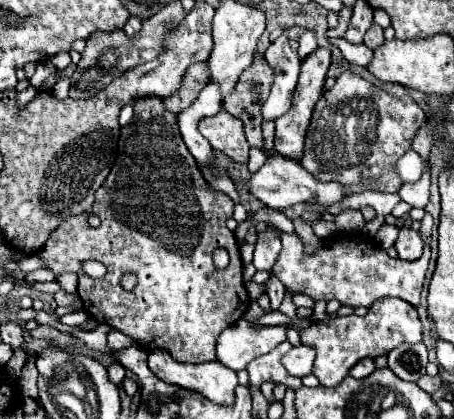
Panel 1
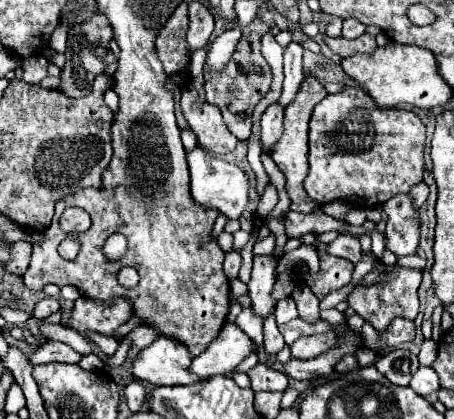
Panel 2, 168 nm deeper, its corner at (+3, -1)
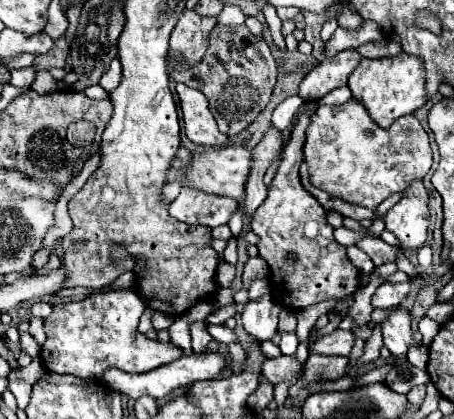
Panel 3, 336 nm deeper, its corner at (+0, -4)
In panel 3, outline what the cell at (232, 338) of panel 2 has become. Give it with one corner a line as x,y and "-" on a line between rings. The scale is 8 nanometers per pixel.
194,353
190,357
180,357
168,365
162,365
162,367
156,367
152,371
146,371
146,373
124,373
120,369
108,369
102,377
102,381
118,391
118,393
124,393
132,399
138,399
138,397
154,397
154,399
164,399
168,397
172,391
180,389
180,387
190,387
192,383
198,383
198,381
208,381
208,379
214,379
216,375
220,375
224,369
224,357
222,355
216,355
216,353

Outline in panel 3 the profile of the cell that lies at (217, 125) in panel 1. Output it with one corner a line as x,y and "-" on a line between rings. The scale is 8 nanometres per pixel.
182,83
176,85
176,93
180,97
180,109
182,109
186,137
192,143
204,145
204,147
228,145
228,137
218,131
214,117
210,117
206,97
198,89
186,87

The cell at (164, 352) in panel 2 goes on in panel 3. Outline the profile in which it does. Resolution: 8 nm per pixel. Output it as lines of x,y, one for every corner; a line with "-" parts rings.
108,291
88,295
82,301
58,303
54,311
44,319
46,343
42,345
40,359
52,373
74,375
82,381
102,379
102,373
110,367
142,373
160,365
172,363
182,357
182,351
172,343
152,341
138,331
139,318
146,305
134,291

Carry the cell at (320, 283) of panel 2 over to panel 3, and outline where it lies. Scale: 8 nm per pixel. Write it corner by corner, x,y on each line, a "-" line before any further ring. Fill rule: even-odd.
308,103
310,109
298,117
290,141
284,145
282,163
278,167
276,177
268,187
266,201
258,207
250,229
260,237
258,255
270,267
272,295
274,299
288,309
300,311
310,305
316,305
326,299
344,299
352,295
360,285
360,271
350,263
346,255
346,247
340,245
332,231
334,227
326,219
324,207
302,187
300,183
300,163
302,163
302,147
306,137
306,125
310,123
310,115
316,111
316,103
-
286,251
296,253
296,263
286,261

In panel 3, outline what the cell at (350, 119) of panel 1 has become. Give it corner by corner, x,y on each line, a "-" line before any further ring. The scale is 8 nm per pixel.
350,99
348,103
344,103
340,107
322,105
316,109
316,113
310,117
310,125
306,129
304,159
310,169
312,185
316,185
318,189
322,189
334,197
348,201
348,203
376,209
392,193
406,191
414,179
422,179
430,171
432,149
430,149
428,133
422,129
420,121
414,115
404,115
404,117
396,119
392,123
392,127
382,129
370,119
368,111
360,105
360,101

